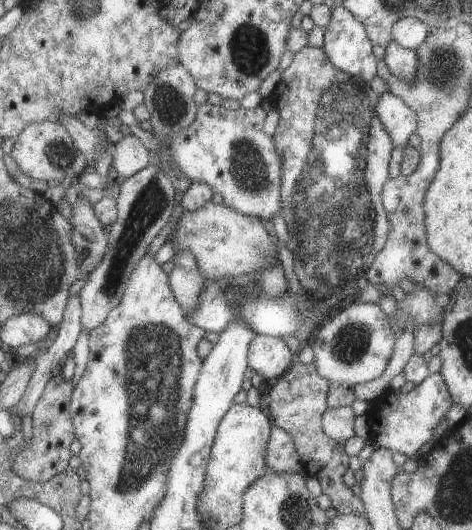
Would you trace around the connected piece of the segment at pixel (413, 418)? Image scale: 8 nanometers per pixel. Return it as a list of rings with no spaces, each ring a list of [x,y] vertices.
[[[438,372],[429,373],[420,383],[417,383],[408,393],[400,393],[388,387],[372,401],[372,423],[370,423],[371,442],[378,448],[398,452],[410,457],[416,454],[418,447],[428,441],[432,429],[447,413],[453,403],[451,394],[443,376]]]

